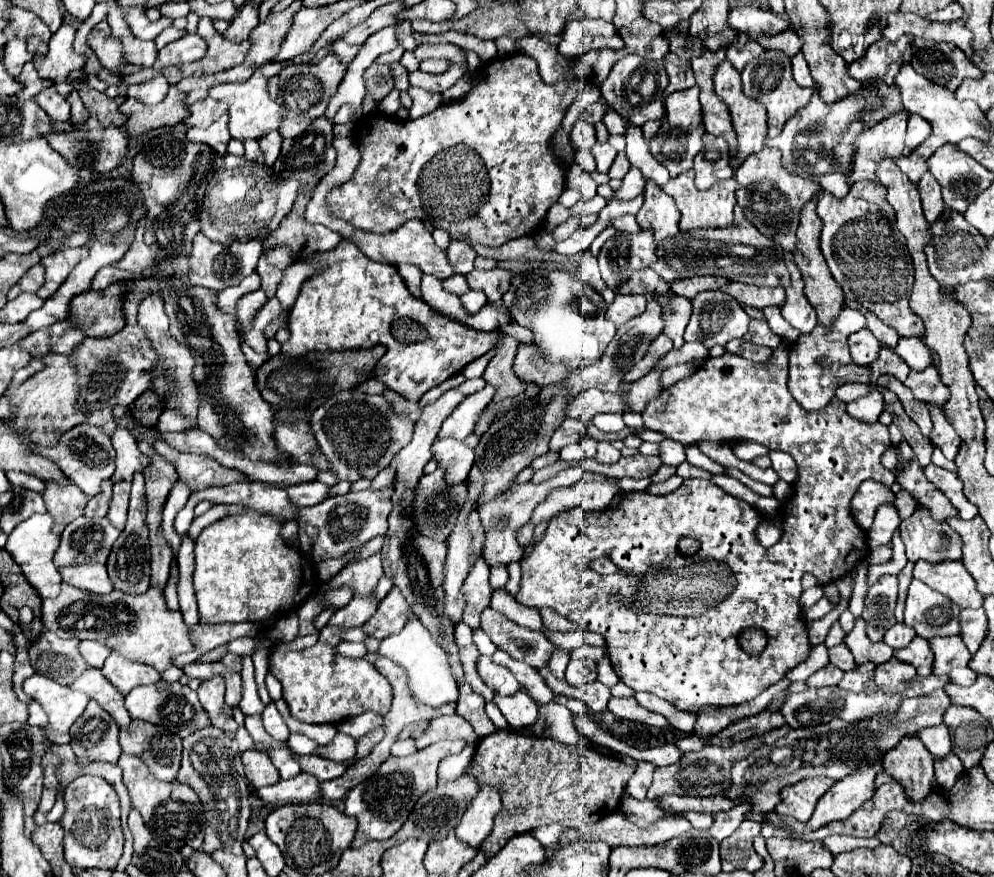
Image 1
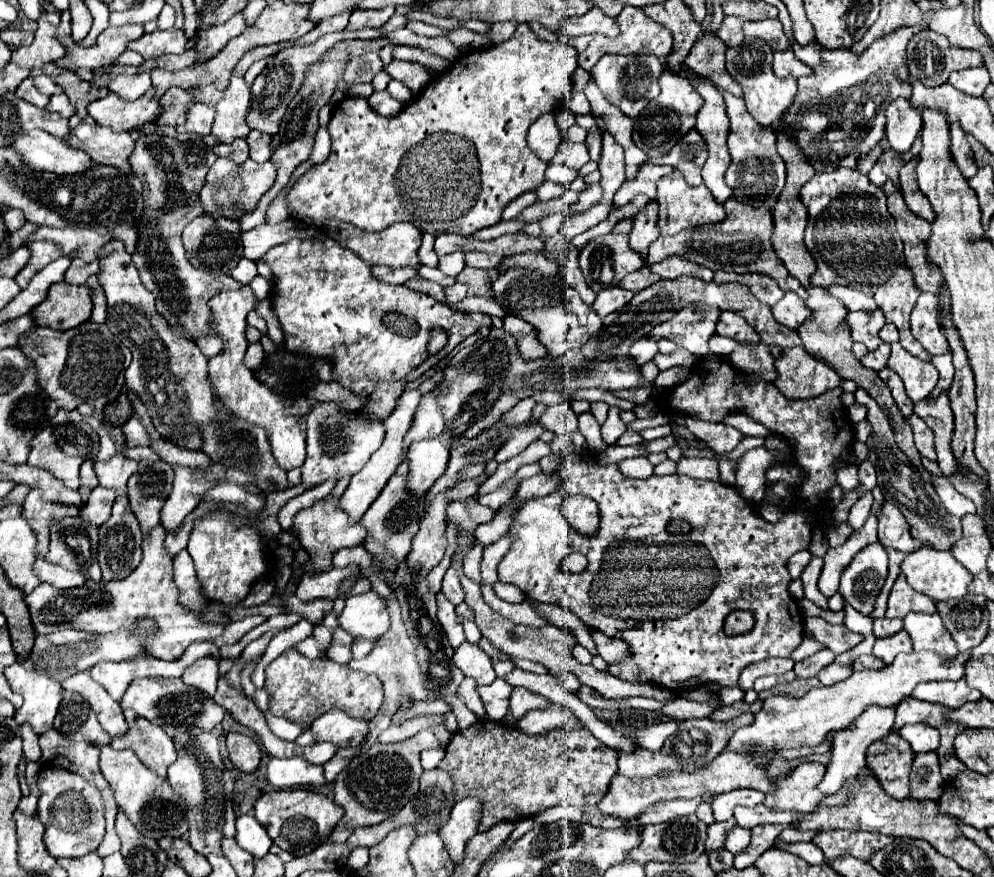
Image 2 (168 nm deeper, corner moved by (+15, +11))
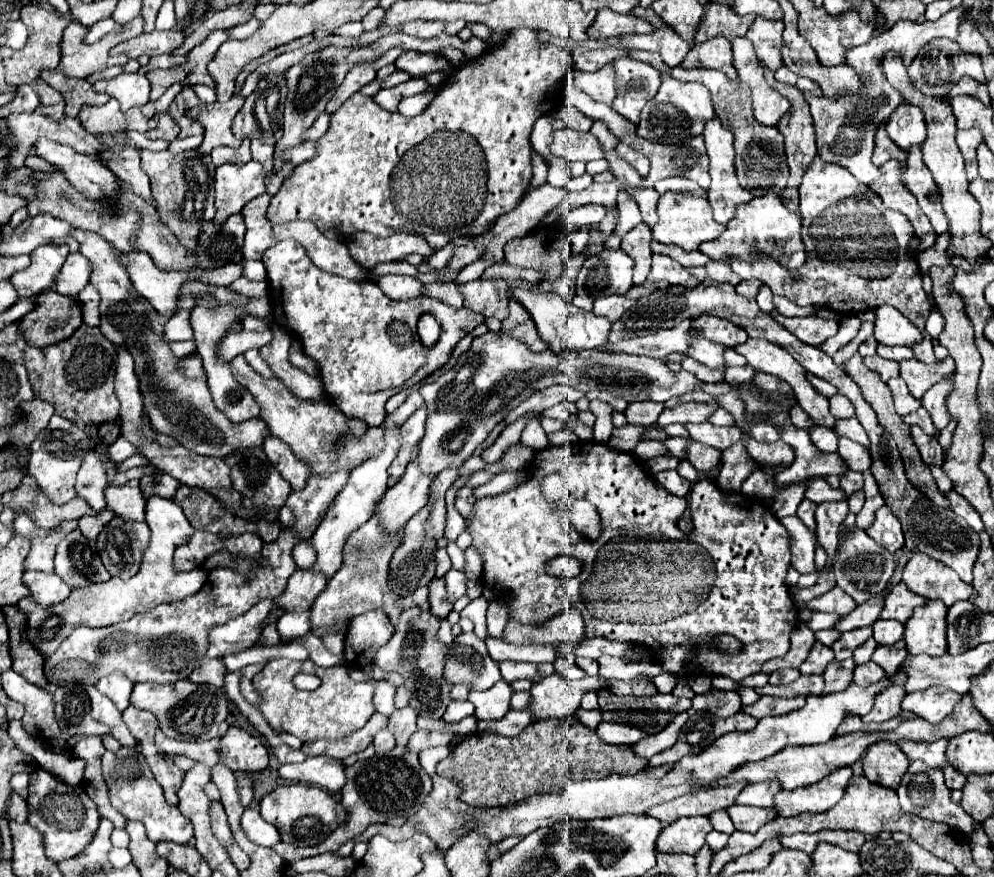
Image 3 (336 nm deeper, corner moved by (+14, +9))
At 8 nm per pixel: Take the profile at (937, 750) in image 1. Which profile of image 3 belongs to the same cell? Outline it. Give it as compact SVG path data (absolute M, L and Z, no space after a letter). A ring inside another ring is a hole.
M947 739L933 741L933 743L917 743L917 741L899 741L901 751L913 761L919 759L927 763L929 767L941 769L945 763L945 749L947 749Z

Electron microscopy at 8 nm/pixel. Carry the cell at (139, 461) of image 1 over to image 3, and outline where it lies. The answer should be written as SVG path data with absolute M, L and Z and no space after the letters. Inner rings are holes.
M129 481L129 485L117 487L107 485L105 489L107 509L125 521L145 521L145 497L141 493L139 481Z

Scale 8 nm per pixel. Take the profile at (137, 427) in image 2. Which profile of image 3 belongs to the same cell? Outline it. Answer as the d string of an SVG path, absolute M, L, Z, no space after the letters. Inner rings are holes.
M119 437L119 439L107 449L107 453L109 453L109 459L111 459L113 463L121 463L121 461L125 461L127 457L131 457L131 455L135 453L135 447L129 445L127 439Z

